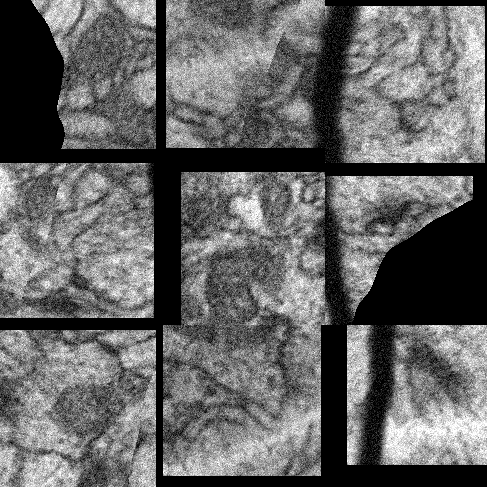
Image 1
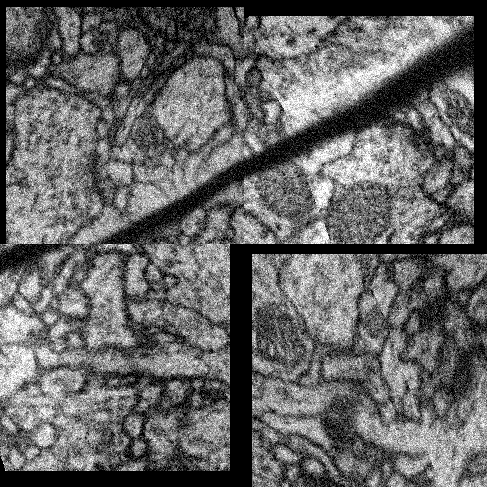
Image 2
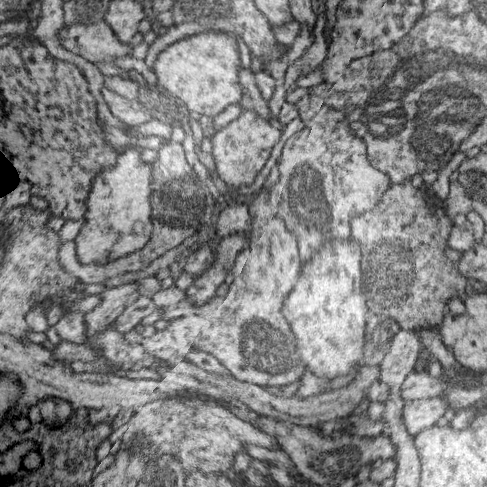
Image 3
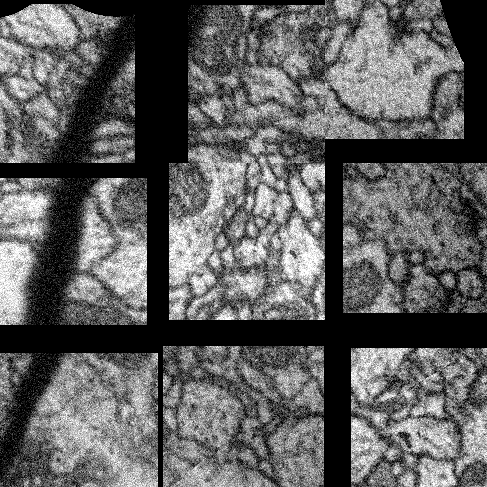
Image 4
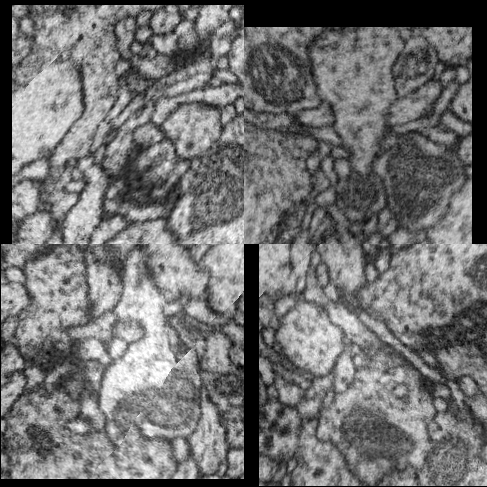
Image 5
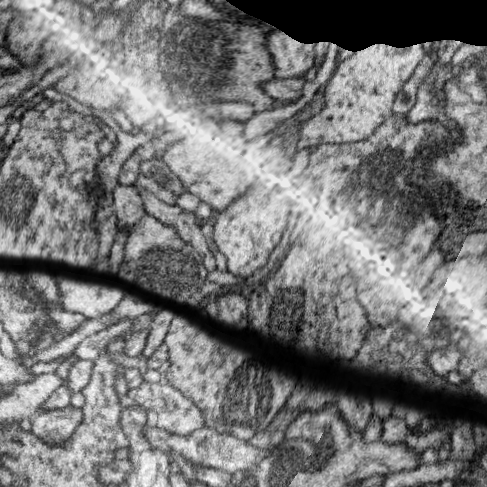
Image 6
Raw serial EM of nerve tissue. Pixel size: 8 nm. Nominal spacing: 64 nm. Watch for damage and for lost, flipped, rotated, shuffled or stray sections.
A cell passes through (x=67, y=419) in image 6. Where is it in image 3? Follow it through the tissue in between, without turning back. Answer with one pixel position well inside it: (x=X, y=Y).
(x=56, y=413)

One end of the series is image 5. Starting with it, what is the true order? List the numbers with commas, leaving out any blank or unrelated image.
5, 4, 1, 3, 2, 6

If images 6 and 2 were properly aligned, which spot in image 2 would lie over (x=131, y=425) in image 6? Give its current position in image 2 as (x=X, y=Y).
(x=148, y=352)

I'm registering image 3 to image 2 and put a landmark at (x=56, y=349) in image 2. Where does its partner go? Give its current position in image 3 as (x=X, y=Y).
(x=47, y=376)

